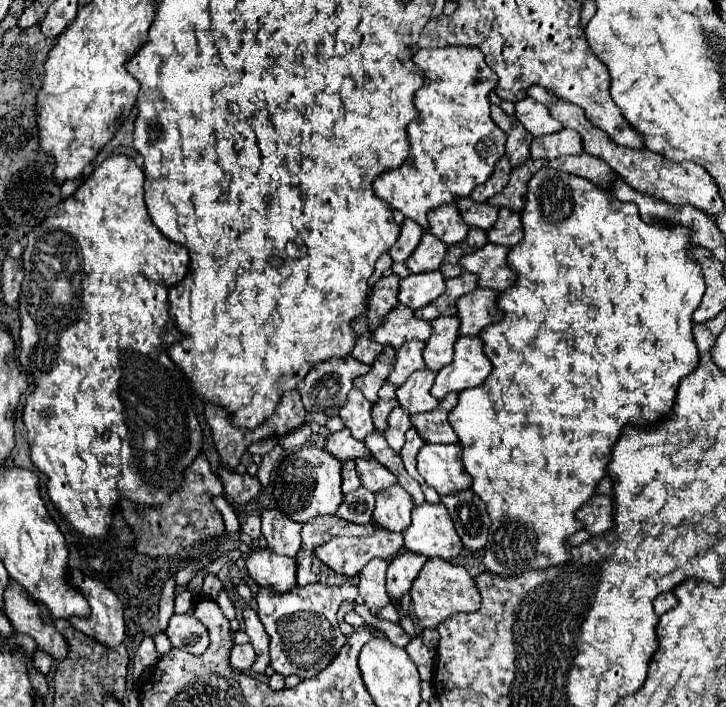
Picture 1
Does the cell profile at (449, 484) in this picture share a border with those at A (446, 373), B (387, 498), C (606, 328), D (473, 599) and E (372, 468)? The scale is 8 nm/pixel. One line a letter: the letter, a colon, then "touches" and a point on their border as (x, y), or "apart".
A: apart
B: apart
C: touches (463, 466)
D: apart
E: apart

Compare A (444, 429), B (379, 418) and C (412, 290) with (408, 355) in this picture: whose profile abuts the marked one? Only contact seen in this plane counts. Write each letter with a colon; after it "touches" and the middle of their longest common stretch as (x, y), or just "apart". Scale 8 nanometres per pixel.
A: apart
B: touches (391, 384)
C: apart

